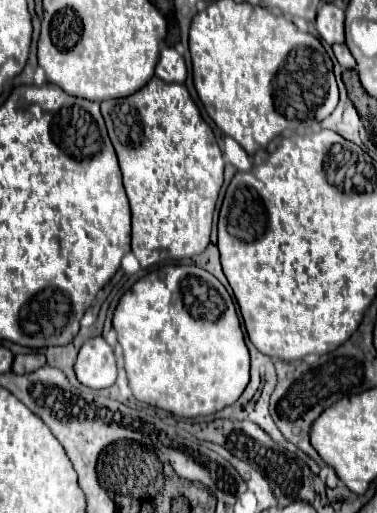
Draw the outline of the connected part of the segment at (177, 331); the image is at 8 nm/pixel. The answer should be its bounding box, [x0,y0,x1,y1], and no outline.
[112,266,250,418]

